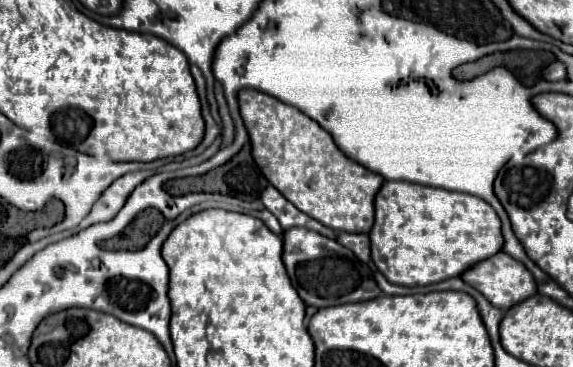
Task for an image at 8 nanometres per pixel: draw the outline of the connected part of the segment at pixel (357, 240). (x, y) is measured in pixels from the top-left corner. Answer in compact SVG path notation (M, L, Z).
M338 232L336 242L350 248L358 260L370 262L370 238L368 234L348 234L348 232Z

